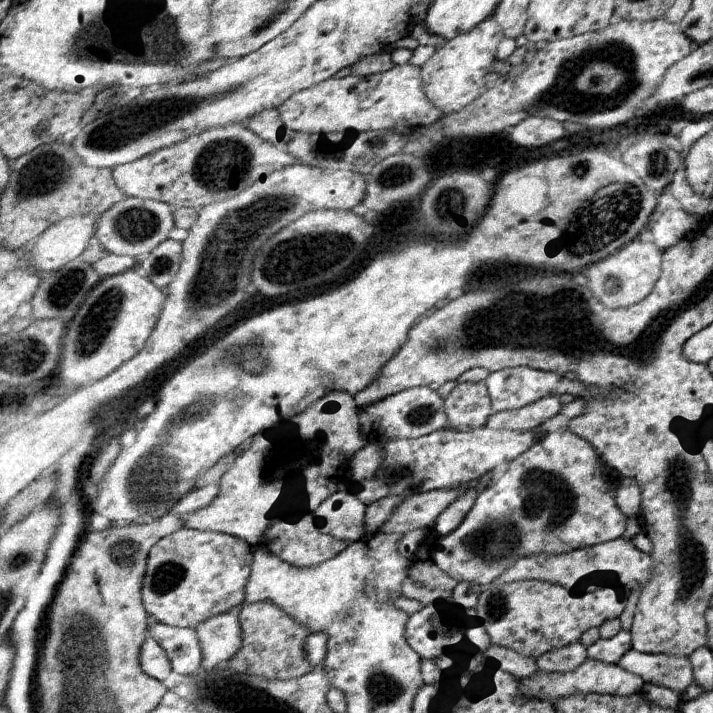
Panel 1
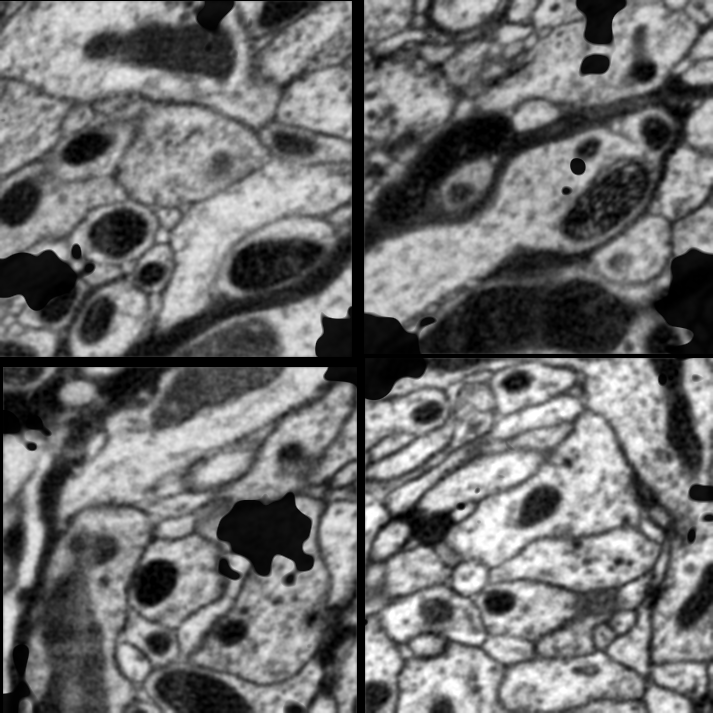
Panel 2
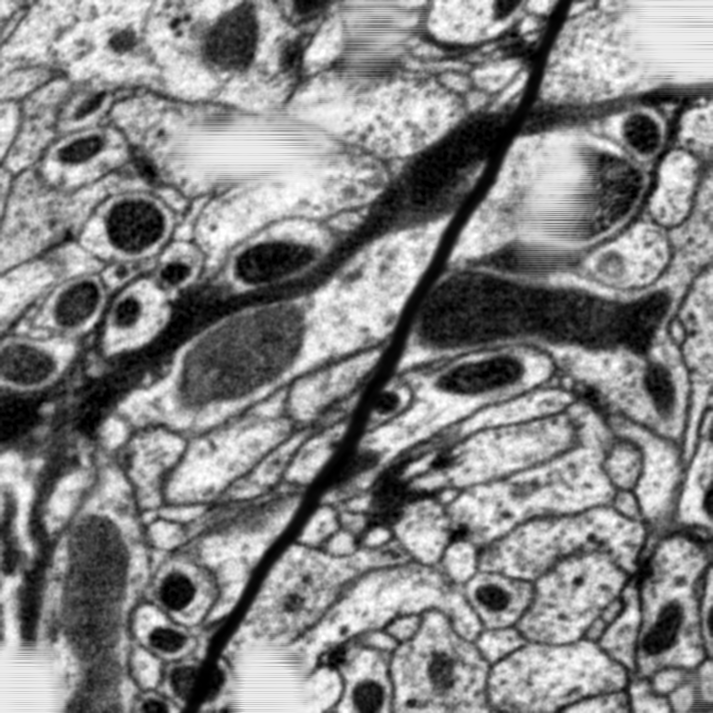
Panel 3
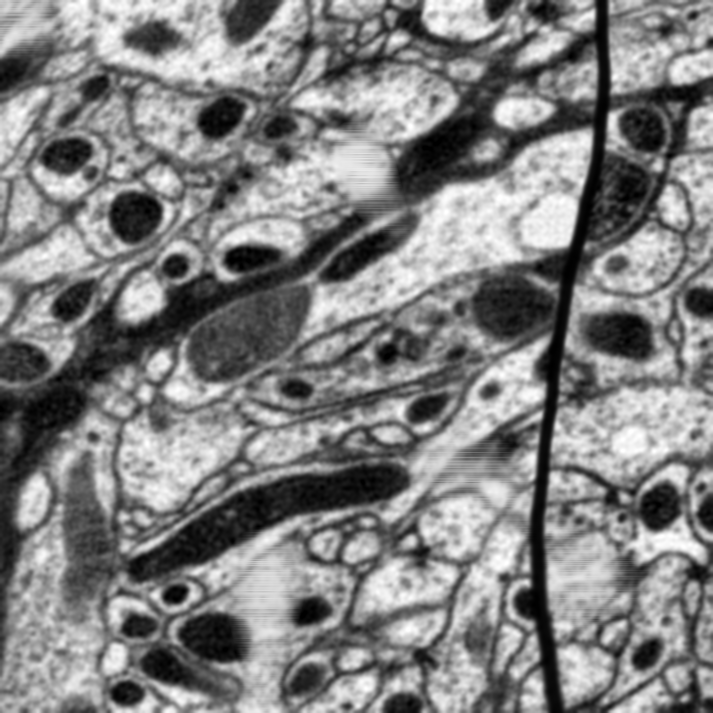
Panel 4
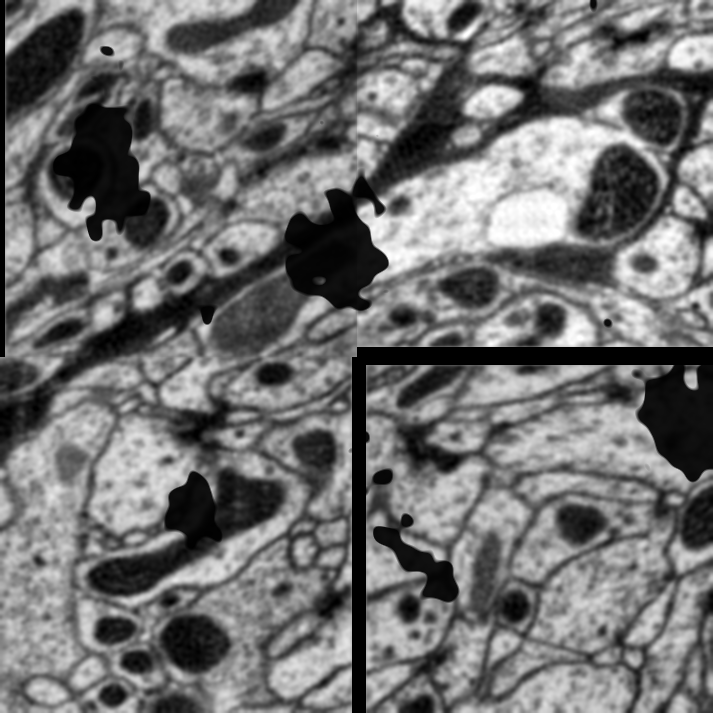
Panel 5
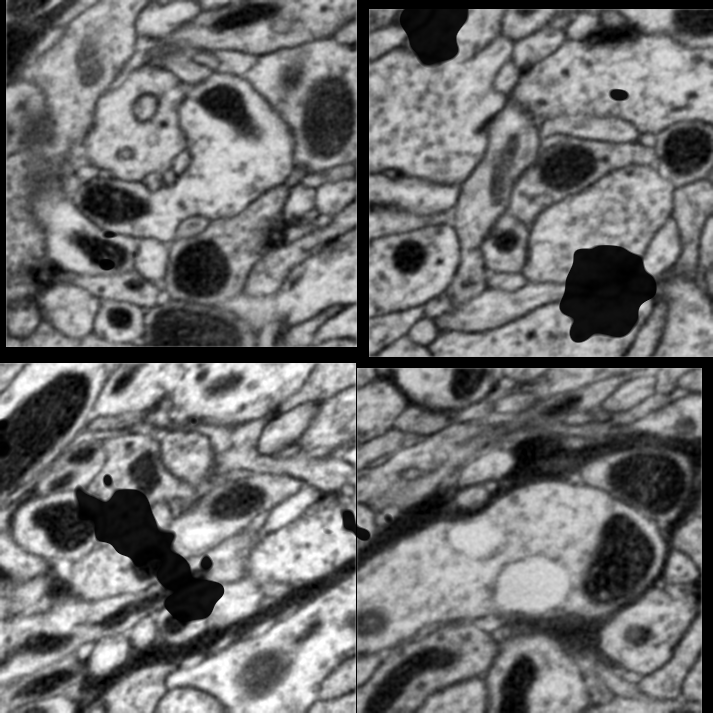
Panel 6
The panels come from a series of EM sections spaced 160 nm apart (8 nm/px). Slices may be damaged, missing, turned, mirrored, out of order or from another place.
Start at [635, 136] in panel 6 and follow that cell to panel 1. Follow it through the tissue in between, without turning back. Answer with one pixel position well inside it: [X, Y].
[559, 496]

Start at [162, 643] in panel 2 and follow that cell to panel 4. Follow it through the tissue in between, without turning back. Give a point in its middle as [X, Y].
[130, 618]

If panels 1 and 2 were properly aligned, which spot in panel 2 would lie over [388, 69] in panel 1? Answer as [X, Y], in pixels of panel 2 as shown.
[398, 65]

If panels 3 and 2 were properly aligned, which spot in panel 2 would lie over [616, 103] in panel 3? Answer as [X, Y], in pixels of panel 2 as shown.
[632, 94]

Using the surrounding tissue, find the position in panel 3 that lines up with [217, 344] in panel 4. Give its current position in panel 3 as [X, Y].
[222, 349]

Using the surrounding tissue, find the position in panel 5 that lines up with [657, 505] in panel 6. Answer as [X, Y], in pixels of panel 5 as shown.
[664, 133]

